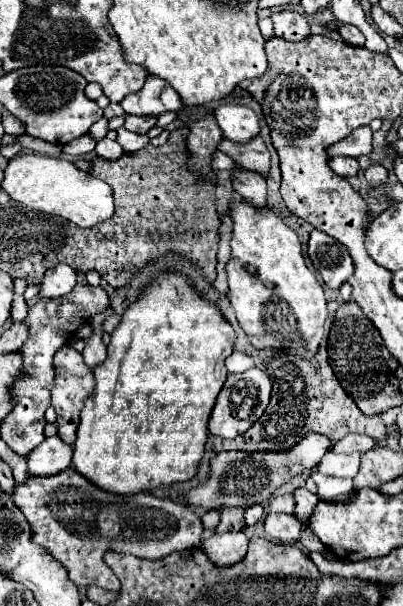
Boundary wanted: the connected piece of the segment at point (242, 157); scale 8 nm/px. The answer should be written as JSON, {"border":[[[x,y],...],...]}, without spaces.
{"border":[[[255,137],[255,141],[247,141],[243,145],[239,145],[235,141],[221,139],[217,149],[223,151],[225,155],[229,155],[239,167],[245,167],[245,169],[251,169],[251,171],[257,171],[263,175],[269,173],[271,159],[269,159],[269,151],[261,137]]]}

